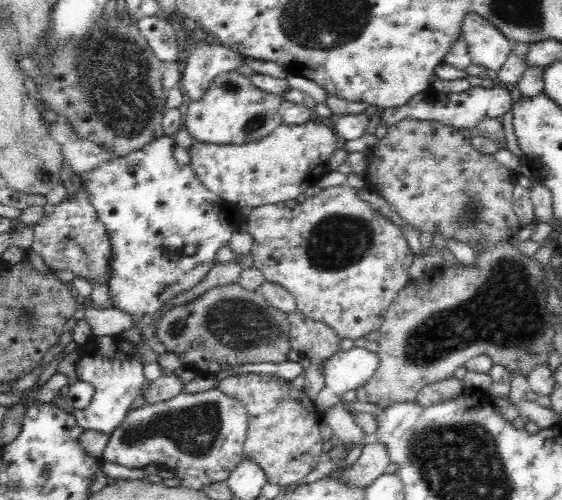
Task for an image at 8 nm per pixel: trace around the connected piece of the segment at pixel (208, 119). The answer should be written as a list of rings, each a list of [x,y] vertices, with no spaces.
[[[237,71],[219,75],[212,81],[205,96],[187,108],[184,127],[195,140],[216,145],[242,145],[269,134],[282,123],[278,113],[282,101],[279,95],[259,90]]]

